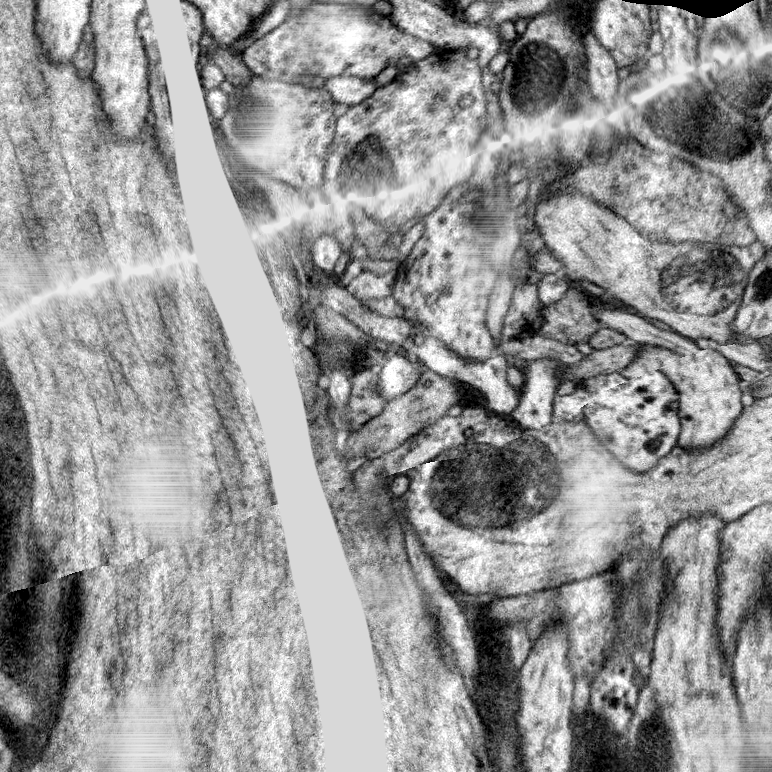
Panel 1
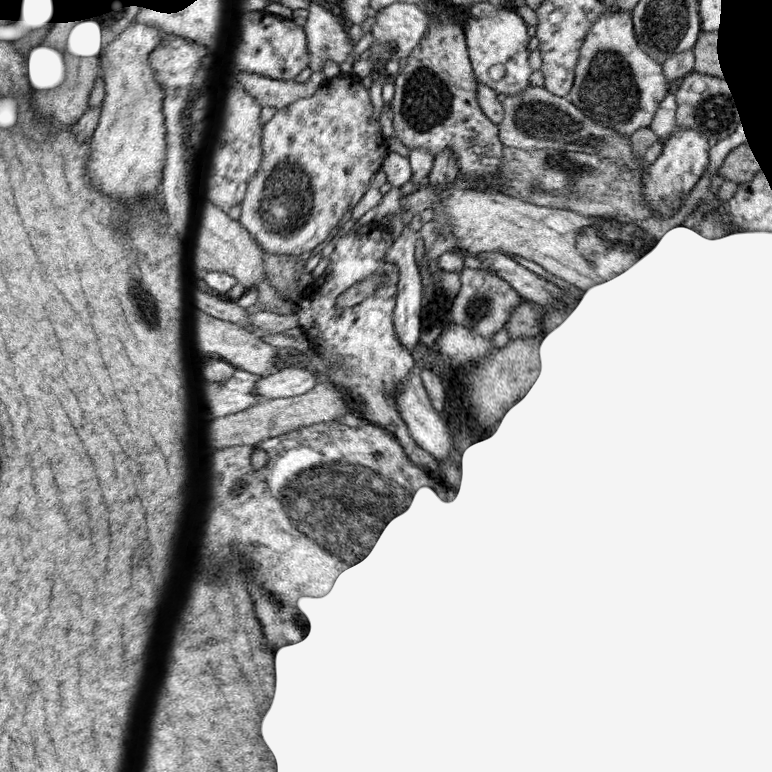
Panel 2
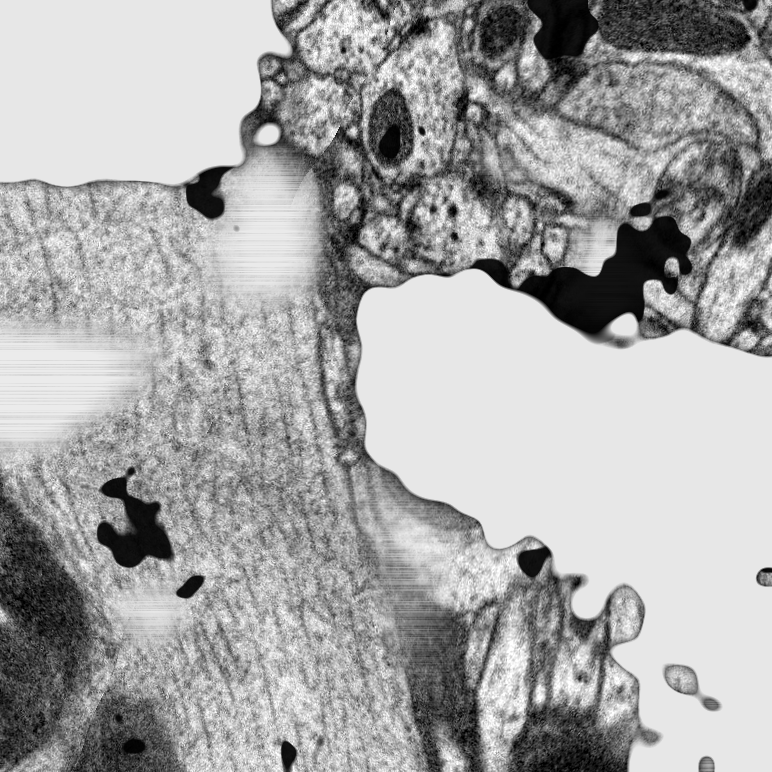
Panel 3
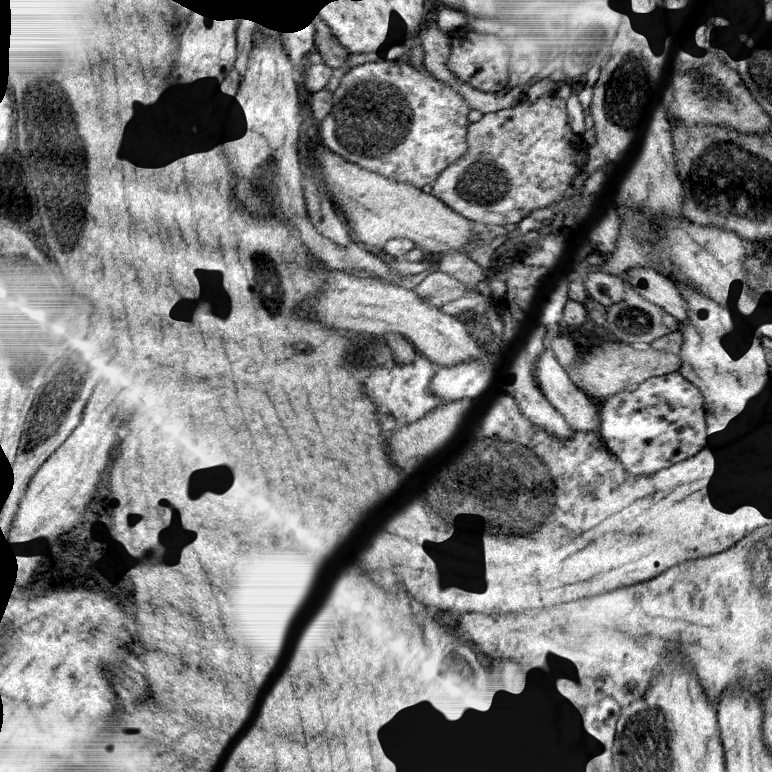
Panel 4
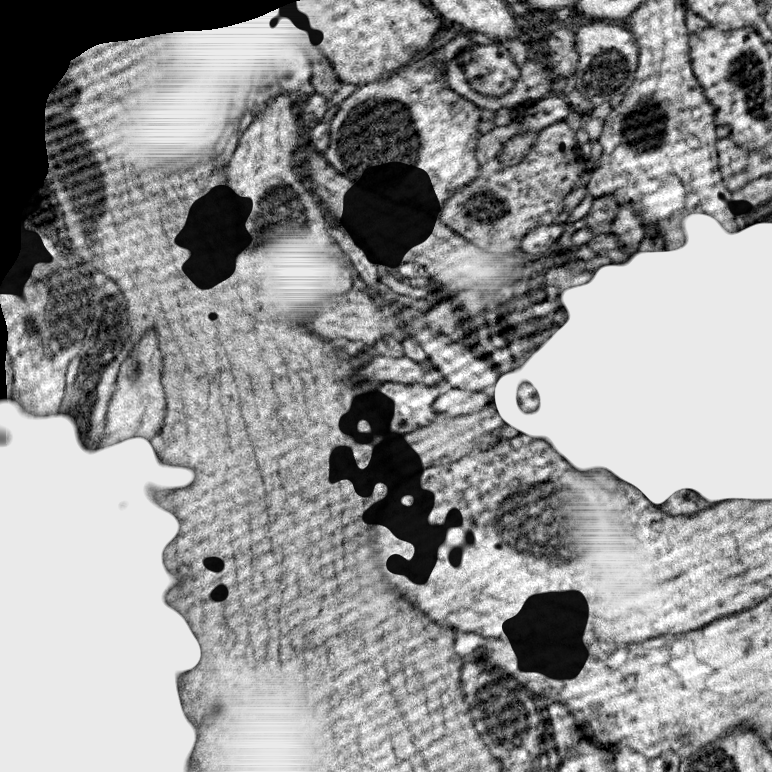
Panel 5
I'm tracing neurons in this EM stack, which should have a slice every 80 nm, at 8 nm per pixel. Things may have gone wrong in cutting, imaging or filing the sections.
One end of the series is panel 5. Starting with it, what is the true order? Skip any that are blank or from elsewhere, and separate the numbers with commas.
5, 4, 2, 1, 3

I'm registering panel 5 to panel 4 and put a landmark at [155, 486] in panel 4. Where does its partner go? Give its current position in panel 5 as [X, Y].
[178, 504]

